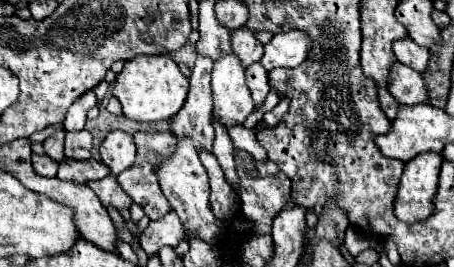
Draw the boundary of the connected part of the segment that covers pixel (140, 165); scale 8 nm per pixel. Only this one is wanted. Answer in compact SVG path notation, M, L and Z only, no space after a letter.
M145 130L145 132L135 132L133 134L133 140L137 144L137 160L131 168L127 168L125 172L121 172L117 176L117 182L119 186L131 196L131 200L135 204L139 204L145 214L151 218L151 220L159 220L163 218L167 212L171 212L171 206L167 202L167 198L163 196L163 192L159 190L159 180L157 180L157 168L163 160L171 158L171 154L175 152L175 142L177 138L167 130L167 132L157 132L157 130Z

